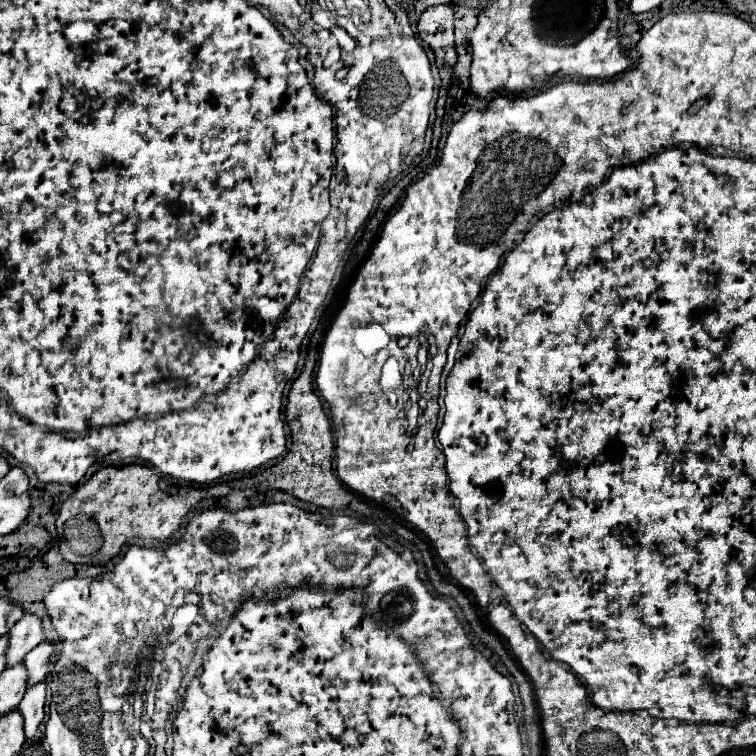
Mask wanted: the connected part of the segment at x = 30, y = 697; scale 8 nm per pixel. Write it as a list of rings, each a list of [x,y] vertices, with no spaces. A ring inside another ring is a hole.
[[[45,682],[29,688],[19,704],[19,712],[23,716],[23,732],[27,740],[33,740],[43,720],[43,708],[45,708]]]

